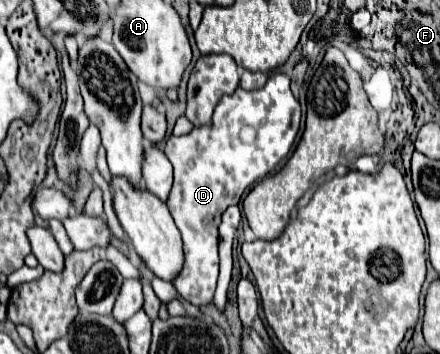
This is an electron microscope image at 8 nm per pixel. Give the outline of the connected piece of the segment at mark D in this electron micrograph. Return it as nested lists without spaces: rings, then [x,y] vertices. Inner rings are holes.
[[[284,73],[270,75],[266,85],[258,91],[244,91],[238,87],[234,95],[222,97],[222,101],[216,105],[214,115],[212,115],[212,125],[196,127],[188,135],[176,137],[172,135],[166,141],[166,157],[170,159],[174,167],[174,185],[168,197],[168,209],[172,213],[172,219],[176,221],[176,227],[182,233],[184,241],[184,255],[186,255],[186,265],[182,269],[182,275],[178,275],[178,281],[174,281],[174,287],[180,291],[180,295],[198,307],[210,305],[218,281],[218,225],[220,217],[230,205],[238,205],[242,199],[244,191],[254,185],[256,181],[264,179],[274,167],[290,153],[292,143],[296,139],[300,127],[300,103],[294,99],[290,91],[290,79]],[[252,127],[256,131],[254,139],[248,139],[248,135],[242,135],[244,129]]]

